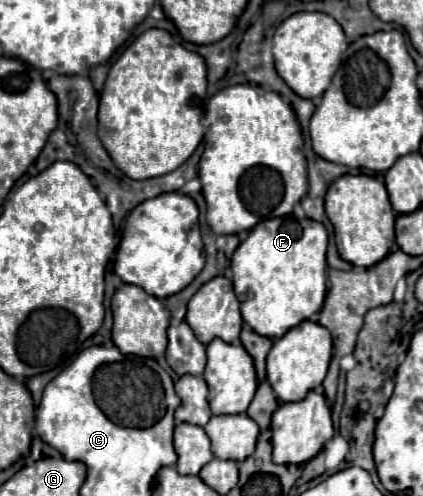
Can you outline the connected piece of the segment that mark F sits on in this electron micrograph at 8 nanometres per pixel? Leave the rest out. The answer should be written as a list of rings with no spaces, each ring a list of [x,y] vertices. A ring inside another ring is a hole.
[[[278,217],[278,219],[266,219],[264,223],[258,223],[248,237],[238,245],[238,249],[232,255],[232,281],[234,291],[240,301],[240,311],[244,323],[248,323],[258,335],[264,335],[268,339],[282,337],[288,329],[296,327],[298,323],[314,317],[326,297],[326,247],[328,247],[328,235],[322,223],[312,219],[302,219],[302,225],[296,217]]]

